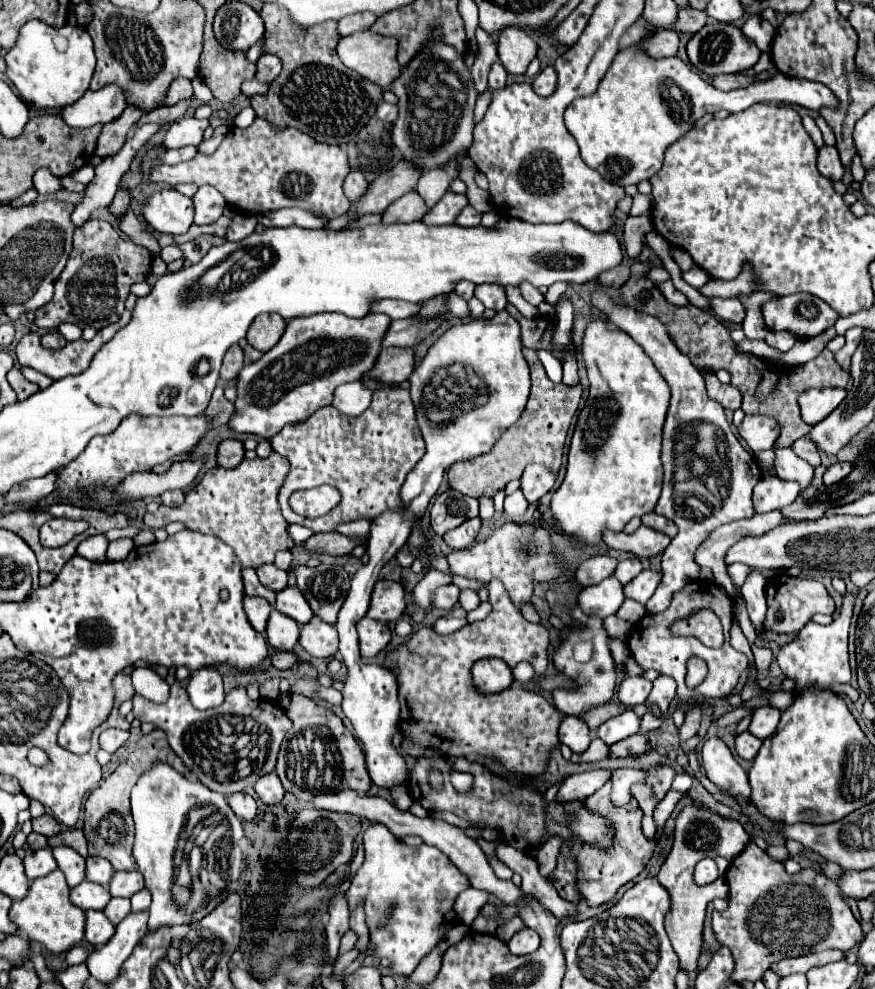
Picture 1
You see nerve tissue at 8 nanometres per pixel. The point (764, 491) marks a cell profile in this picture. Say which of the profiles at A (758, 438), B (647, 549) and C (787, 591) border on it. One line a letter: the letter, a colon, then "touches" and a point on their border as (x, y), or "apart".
A: apart
B: apart
C: apart

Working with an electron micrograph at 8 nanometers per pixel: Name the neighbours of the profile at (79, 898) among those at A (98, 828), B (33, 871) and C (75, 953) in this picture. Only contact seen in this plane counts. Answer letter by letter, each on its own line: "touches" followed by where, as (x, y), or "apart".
A: apart
B: apart
C: apart

